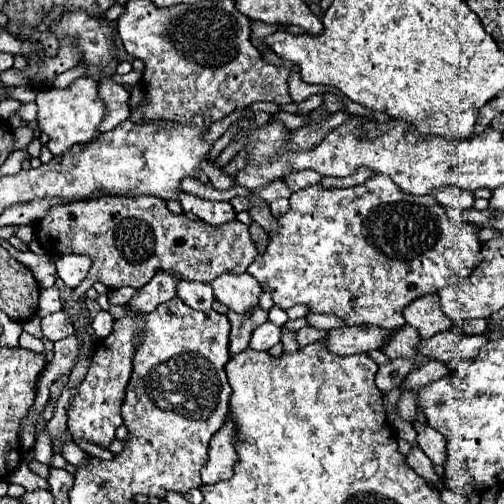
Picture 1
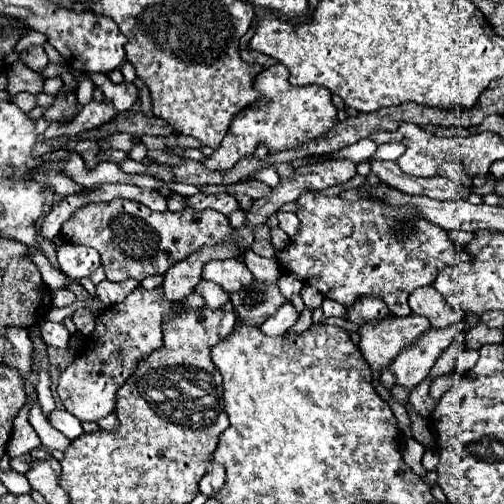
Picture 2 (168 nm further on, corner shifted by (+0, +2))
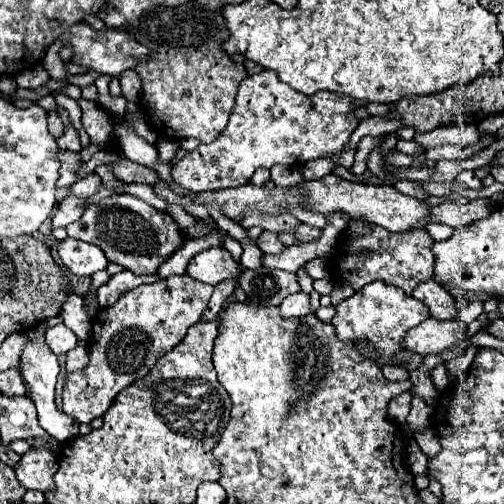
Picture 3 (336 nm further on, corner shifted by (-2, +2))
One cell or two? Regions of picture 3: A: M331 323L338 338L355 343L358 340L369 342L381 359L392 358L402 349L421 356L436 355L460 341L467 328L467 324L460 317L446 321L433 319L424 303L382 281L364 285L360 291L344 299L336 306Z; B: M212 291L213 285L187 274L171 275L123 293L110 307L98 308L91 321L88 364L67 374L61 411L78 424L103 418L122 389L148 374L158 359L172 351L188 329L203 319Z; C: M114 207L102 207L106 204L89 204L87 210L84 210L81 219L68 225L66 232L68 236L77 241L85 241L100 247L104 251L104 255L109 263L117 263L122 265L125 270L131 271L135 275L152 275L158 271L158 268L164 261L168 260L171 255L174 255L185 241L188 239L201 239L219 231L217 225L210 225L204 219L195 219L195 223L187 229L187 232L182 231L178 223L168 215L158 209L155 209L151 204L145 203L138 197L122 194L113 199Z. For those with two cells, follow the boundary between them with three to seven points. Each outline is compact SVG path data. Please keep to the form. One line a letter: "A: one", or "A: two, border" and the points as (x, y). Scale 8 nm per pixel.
A: two, border (429, 317), (410, 328), (403, 335), (400, 341), (400, 345), (403, 348)
B: one
C: one

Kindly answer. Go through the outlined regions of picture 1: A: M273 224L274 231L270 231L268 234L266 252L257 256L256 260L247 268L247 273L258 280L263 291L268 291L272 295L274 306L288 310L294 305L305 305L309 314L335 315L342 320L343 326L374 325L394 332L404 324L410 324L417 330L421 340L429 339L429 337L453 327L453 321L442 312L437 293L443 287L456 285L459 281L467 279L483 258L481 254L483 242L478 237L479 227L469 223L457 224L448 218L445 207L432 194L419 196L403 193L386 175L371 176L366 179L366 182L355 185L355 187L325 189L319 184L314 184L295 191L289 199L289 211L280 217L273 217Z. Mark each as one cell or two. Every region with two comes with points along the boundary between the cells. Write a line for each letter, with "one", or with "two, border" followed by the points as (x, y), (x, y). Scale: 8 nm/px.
A: two, border (436, 293), (423, 294), (412, 300), (402, 310), (405, 323)

